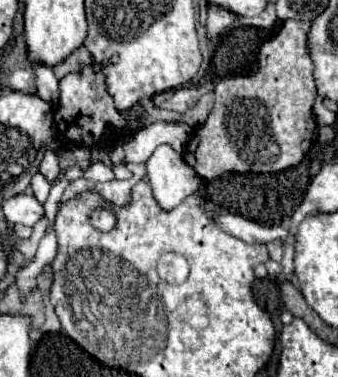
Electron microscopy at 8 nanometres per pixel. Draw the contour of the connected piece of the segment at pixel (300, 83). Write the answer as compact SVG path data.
M286 20L282 30L266 44L262 44L256 56L256 70L250 76L222 78L216 88L216 102L206 124L190 138L184 160L206 180L214 180L224 172L280 172L300 164L304 154L310 150L316 136L316 120L312 104L316 100L316 84L312 78L312 60L306 48L310 24Z

